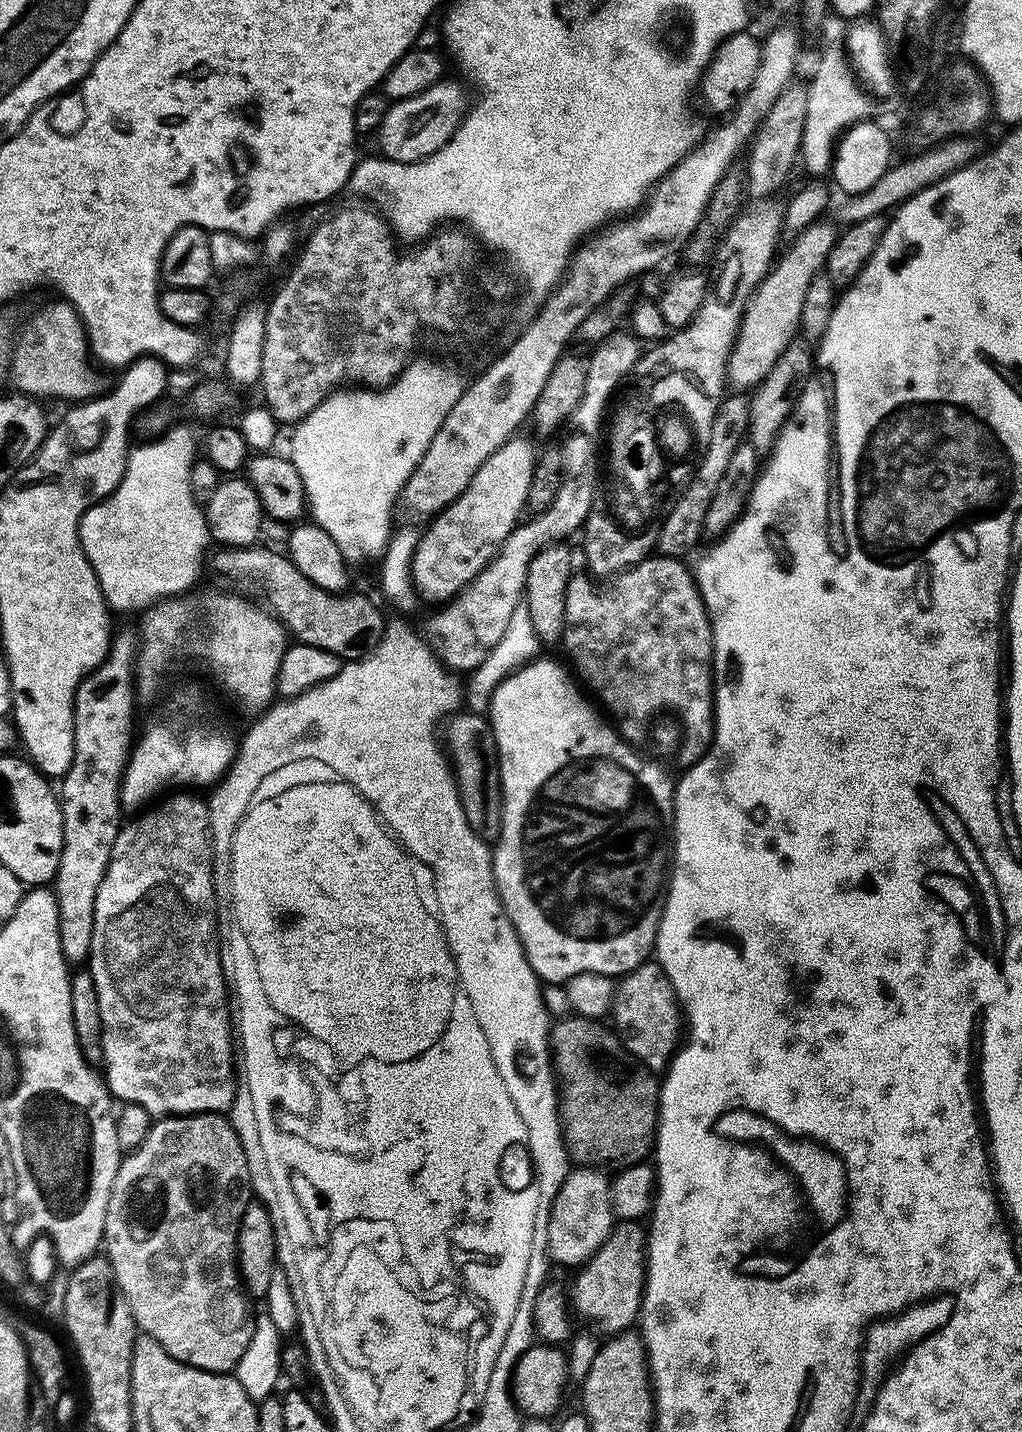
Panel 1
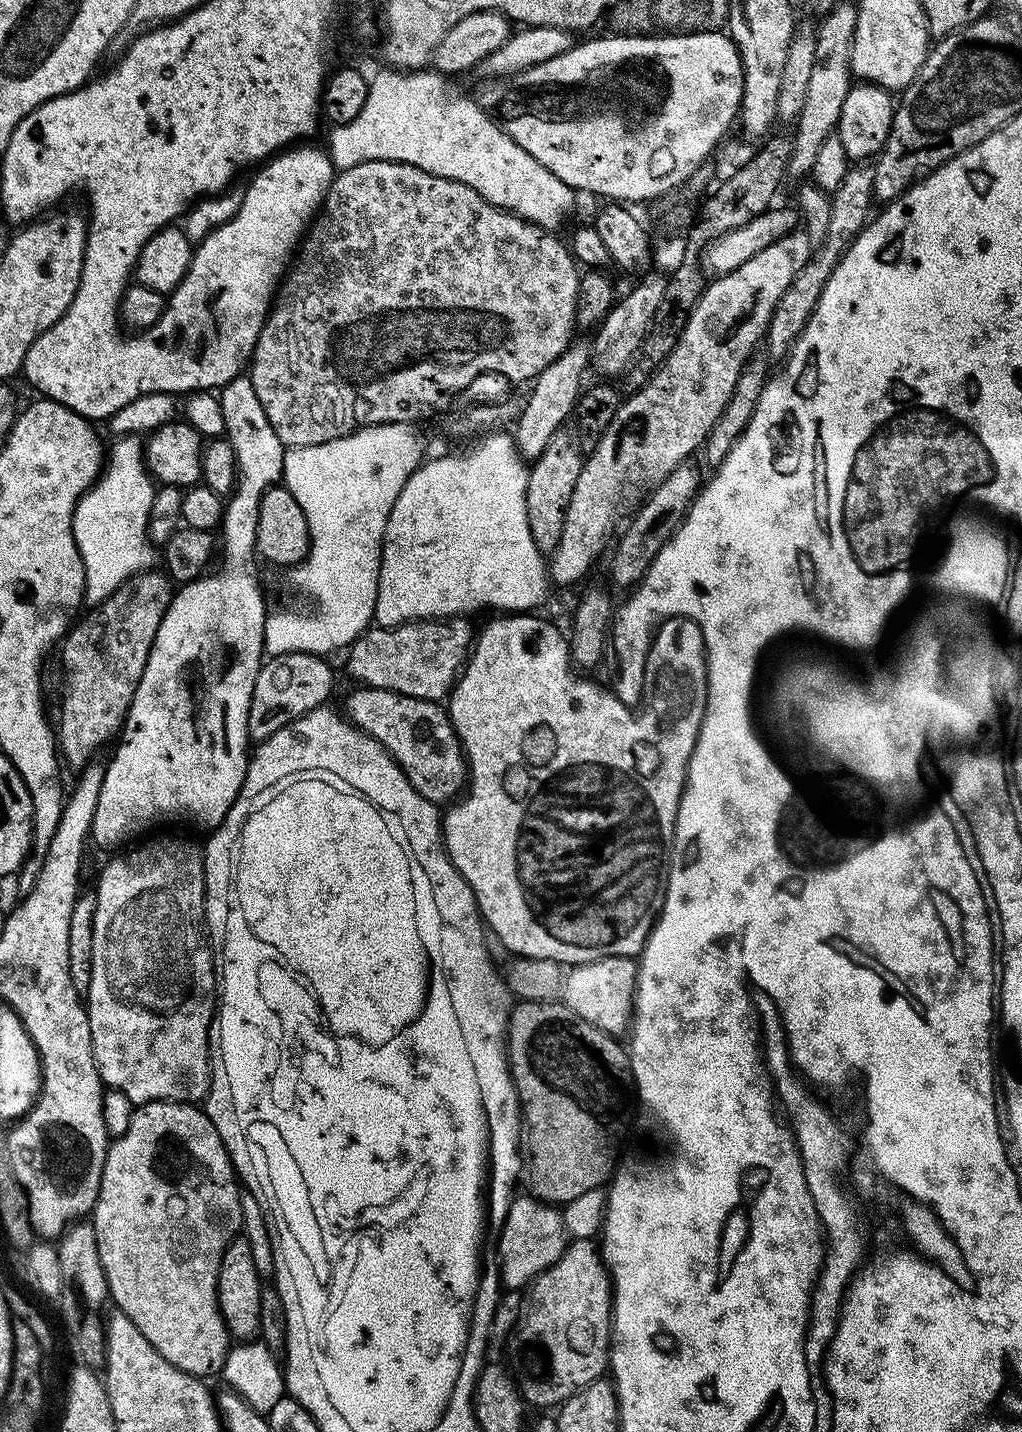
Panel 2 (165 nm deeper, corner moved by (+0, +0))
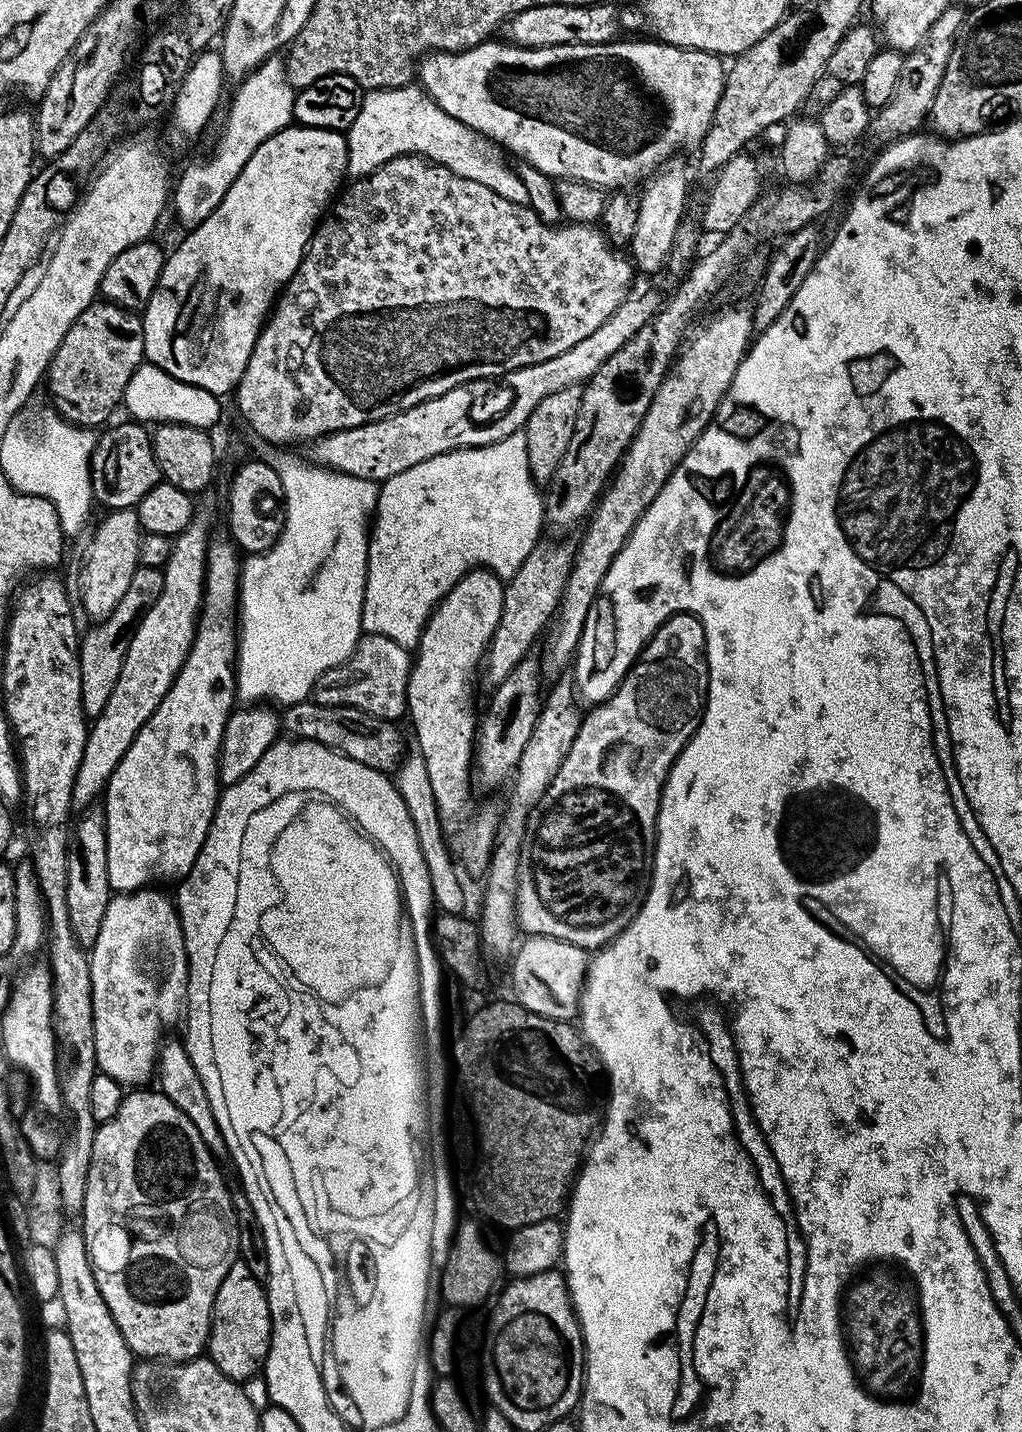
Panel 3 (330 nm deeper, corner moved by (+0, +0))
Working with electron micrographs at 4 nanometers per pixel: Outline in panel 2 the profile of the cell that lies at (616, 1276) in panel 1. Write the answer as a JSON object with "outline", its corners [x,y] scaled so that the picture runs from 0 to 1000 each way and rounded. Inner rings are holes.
{"outline":[[[561,865],[549,878],[521,895],[515,904],[517,911],[515,908],[503,929],[503,939],[509,941],[507,969],[514,981],[540,985],[563,972],[588,963],[597,955],[601,897],[584,867]]]}

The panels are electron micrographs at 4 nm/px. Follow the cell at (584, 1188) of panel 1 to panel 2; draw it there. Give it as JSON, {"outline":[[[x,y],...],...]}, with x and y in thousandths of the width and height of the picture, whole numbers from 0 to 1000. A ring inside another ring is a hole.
{"outline":[[[515,834],[502,837],[489,860],[491,892],[496,900],[511,901],[520,897],[525,891],[549,878],[556,869],[551,847],[545,843]]]}

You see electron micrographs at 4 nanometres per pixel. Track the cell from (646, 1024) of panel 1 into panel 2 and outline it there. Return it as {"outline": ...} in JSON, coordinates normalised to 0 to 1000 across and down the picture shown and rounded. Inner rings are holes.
{"outline":[[[598,668],[557,675],[551,682],[551,700],[573,714],[585,716],[585,719],[610,724],[610,721],[612,723],[615,720],[620,709],[623,675],[623,671],[617,668]]]}

